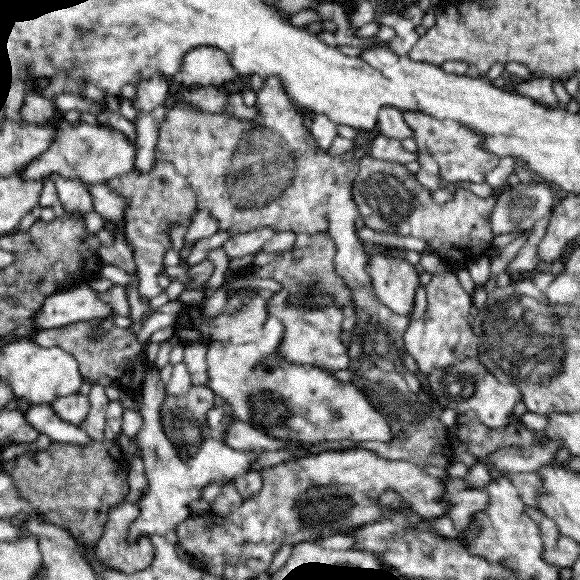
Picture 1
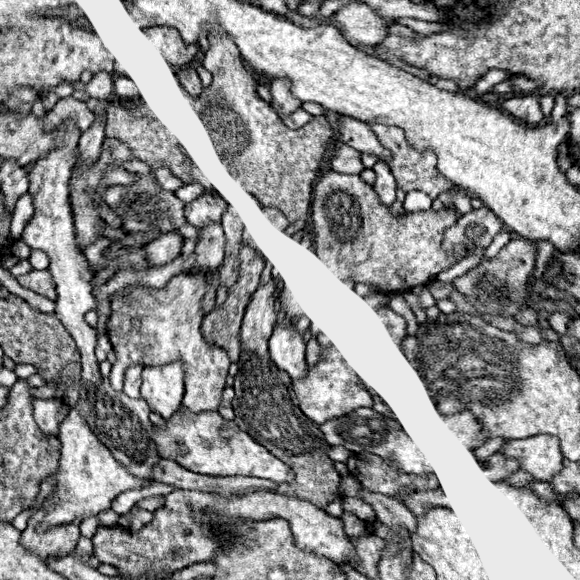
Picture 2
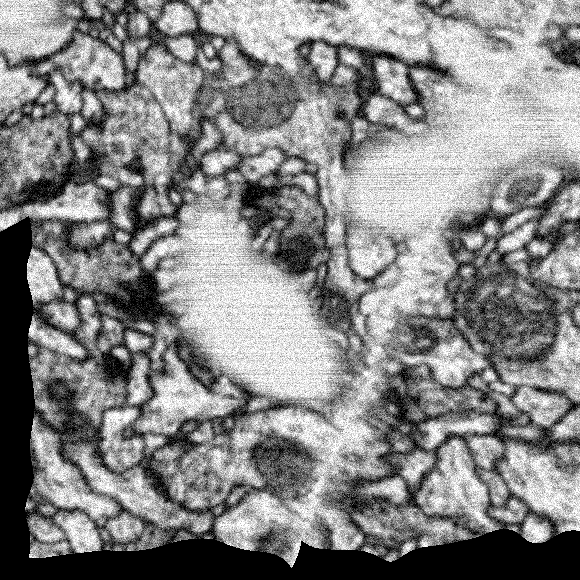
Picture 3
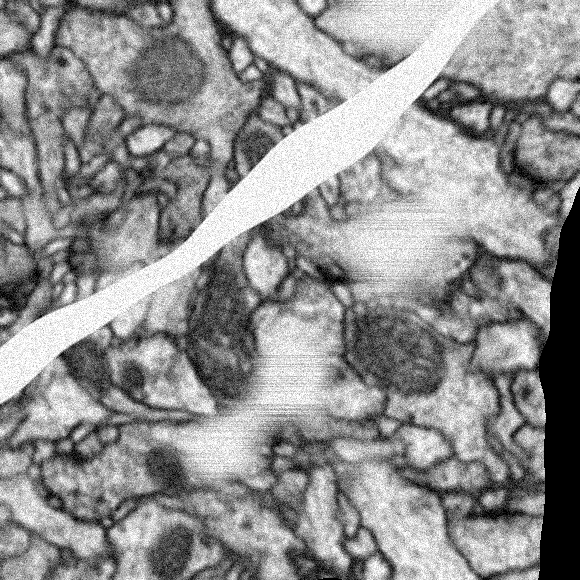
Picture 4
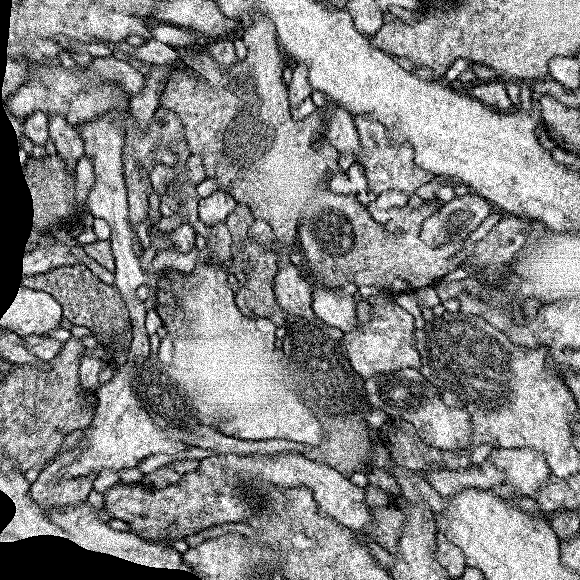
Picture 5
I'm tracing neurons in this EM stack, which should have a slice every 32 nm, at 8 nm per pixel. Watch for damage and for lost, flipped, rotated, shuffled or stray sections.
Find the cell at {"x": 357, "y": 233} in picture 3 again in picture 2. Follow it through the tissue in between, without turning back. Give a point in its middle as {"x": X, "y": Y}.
{"x": 287, "y": 349}

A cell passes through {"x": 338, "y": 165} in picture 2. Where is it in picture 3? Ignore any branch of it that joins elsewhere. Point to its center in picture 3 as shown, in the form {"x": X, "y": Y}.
{"x": 382, "y": 111}

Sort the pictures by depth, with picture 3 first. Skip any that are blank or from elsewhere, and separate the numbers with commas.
3, 1, 4, 5, 2

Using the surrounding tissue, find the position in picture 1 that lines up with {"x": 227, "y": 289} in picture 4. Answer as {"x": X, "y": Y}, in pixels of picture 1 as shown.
{"x": 376, "y": 325}

